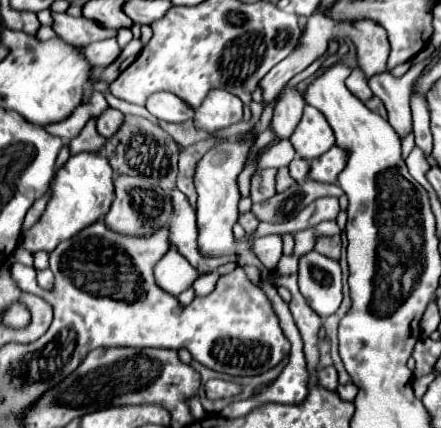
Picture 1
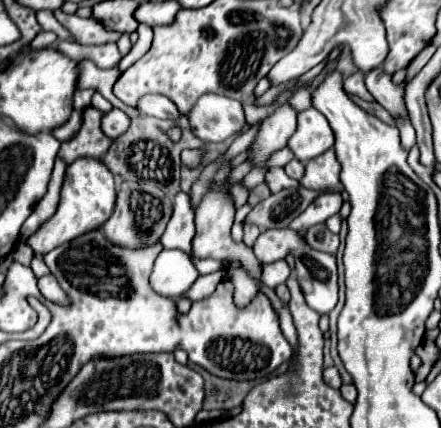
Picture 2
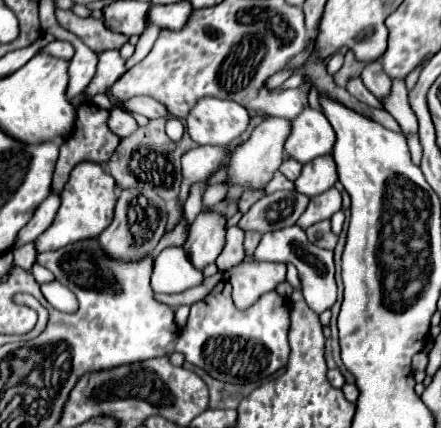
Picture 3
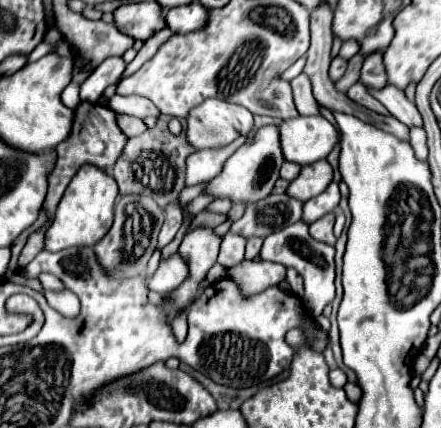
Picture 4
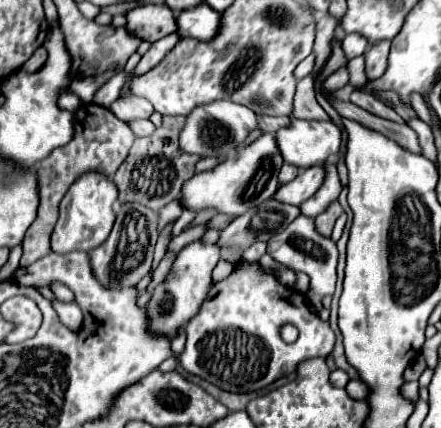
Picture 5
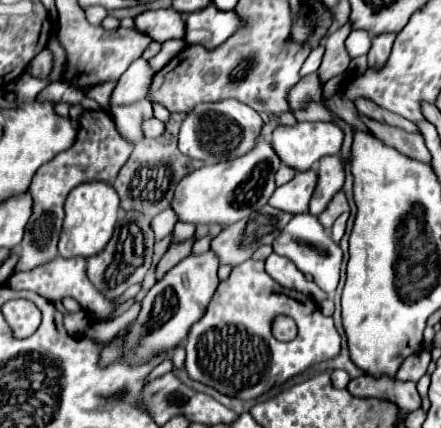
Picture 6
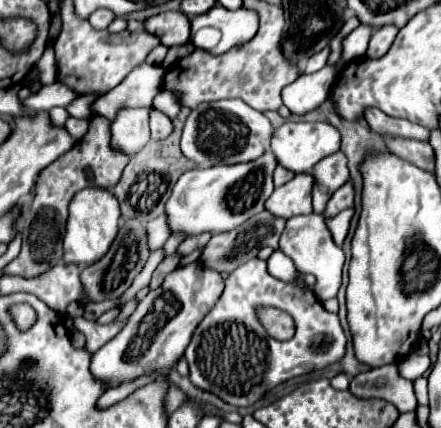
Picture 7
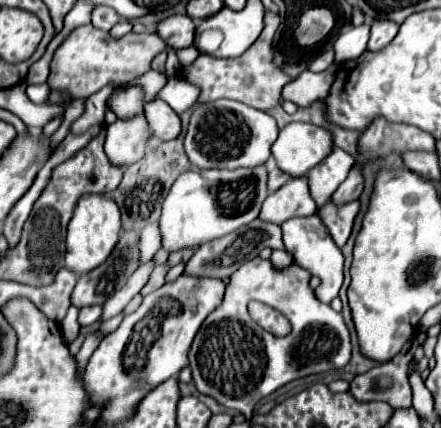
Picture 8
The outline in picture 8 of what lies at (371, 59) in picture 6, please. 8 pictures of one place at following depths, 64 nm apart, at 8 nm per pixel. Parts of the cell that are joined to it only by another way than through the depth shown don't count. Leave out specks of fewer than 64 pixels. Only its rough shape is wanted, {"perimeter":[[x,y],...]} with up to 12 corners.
{"perimeter":[[372,20],[368,50],[392,42],[398,24]]}

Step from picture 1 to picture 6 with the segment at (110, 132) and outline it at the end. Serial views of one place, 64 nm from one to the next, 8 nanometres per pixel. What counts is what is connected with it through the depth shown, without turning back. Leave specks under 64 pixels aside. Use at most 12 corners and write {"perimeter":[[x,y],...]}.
{"perimeter":[[154,116],[144,122],[144,134],[148,138],[164,134],[162,120]]}

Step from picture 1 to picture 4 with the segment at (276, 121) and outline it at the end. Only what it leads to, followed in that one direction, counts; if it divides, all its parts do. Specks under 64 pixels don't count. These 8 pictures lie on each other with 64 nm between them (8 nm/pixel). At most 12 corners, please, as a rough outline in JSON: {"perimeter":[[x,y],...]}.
{"perimeter":[[276,126],[238,148],[202,194],[254,204],[284,162]]}

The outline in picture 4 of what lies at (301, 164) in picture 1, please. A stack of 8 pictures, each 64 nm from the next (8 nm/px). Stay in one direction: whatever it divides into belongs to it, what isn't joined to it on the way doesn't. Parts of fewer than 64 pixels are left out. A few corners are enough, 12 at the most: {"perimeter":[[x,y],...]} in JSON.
{"perimeter":[[284,162],[280,178],[292,182],[300,174],[298,164]]}

